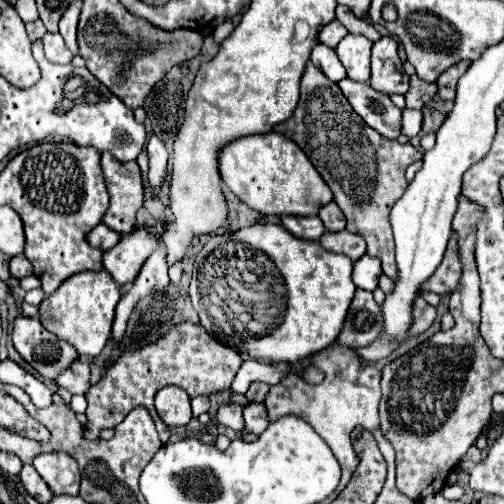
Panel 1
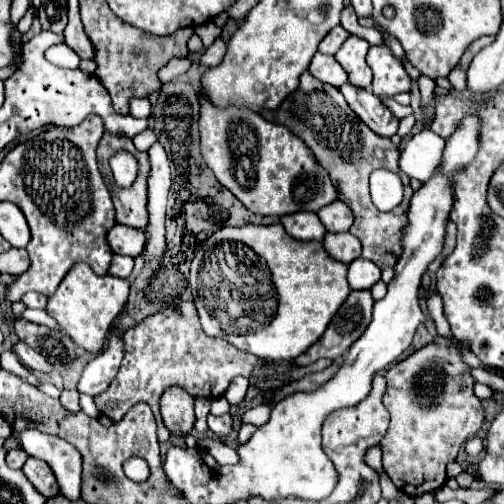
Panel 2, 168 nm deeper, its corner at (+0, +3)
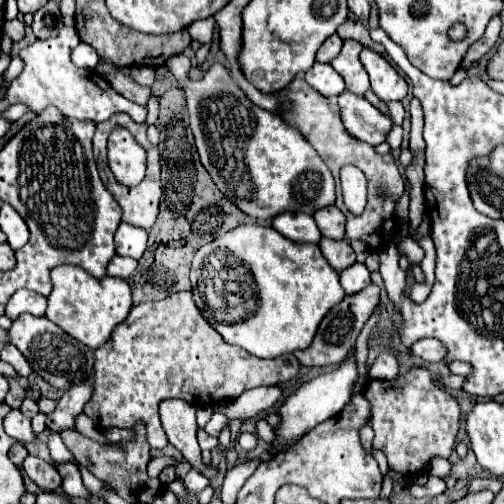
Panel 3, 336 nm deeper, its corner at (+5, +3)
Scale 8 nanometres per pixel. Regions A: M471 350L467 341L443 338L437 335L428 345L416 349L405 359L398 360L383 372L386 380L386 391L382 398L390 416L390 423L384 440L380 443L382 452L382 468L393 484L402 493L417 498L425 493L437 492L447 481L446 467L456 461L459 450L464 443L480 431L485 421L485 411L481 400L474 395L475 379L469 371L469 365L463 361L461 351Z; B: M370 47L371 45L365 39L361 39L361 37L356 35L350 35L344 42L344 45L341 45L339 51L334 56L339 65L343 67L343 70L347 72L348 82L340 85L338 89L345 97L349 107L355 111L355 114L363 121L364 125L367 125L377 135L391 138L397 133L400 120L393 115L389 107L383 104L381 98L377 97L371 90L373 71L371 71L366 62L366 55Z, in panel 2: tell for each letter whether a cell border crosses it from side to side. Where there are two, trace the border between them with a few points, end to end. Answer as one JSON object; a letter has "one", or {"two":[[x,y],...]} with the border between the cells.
{"A":"one","B":"one"}

